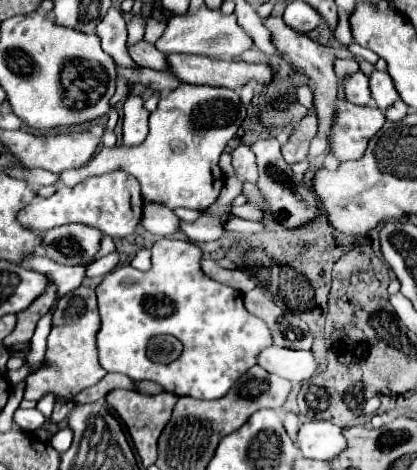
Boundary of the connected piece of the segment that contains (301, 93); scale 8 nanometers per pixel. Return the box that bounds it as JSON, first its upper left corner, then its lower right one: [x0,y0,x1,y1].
[296,86,315,112]

